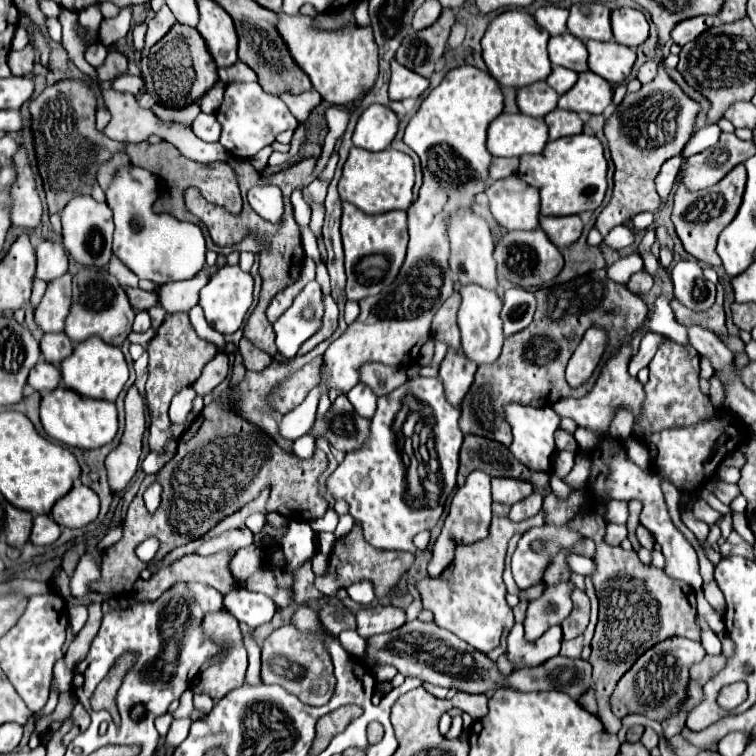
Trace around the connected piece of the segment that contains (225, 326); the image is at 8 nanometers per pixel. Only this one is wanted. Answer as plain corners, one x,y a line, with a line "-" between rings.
221,266
209,280
209,284
201,290
201,306
205,310
207,324
221,332
221,334
233,334
241,328
243,318
253,302
253,278
249,272
243,272
239,266

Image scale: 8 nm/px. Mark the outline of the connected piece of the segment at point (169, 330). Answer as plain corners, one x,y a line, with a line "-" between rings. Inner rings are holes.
175,312
175,314
169,314
163,324
159,326
155,338
149,342
147,346
147,354
149,354
149,378
147,378
147,384
145,384
145,402
147,402
147,410
149,410
149,418
151,418
151,424
149,424
149,448
153,452
161,452
165,448
165,444
171,438
171,432
169,432
169,426
171,426
171,420
169,420
169,414
167,414
167,408
169,408
169,402
171,398
185,386
191,386
203,366
212,360
218,353
217,346
211,342
205,342
201,340
199,336
195,336
195,330
189,322
189,316
185,312

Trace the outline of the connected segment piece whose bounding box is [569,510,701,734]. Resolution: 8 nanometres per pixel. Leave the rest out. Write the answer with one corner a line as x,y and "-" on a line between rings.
579,512
569,520
569,528
597,544
593,562
595,572
591,574
595,594
599,598
599,620
591,640
589,664
593,666
595,698
599,706
599,720
609,734
617,734
621,720
611,712
609,698
619,678
635,664
635,660
657,642
671,636
685,636
689,640
701,640
701,628
697,624
697,610
687,598
685,584
669,578
661,568
645,566
637,558
637,552
623,550
621,546
609,546
605,542
605,520
595,512

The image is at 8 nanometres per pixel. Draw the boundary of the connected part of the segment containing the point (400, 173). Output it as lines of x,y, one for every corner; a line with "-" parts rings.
353,146
343,166
343,176
339,180
339,196
365,214
383,214
389,210
407,210
413,200
413,184
415,172
411,156
393,148
369,152

